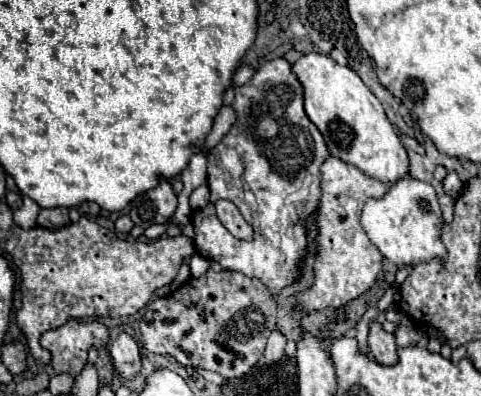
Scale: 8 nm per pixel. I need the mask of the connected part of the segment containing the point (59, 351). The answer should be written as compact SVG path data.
M68 319L64 325L40 335L40 345L52 353L52 367L56 373L68 373L74 379L86 365L90 347L104 347L110 331L100 321Z

